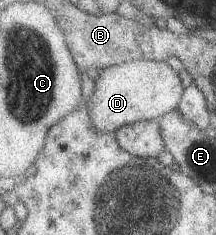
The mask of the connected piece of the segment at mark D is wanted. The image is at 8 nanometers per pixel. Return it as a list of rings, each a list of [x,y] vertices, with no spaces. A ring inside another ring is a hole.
[[[133,60],[103,69],[93,95],[82,102],[91,111],[91,123],[97,133],[116,133],[125,125],[159,120],[166,113],[177,110],[184,92],[181,77],[167,62]]]

